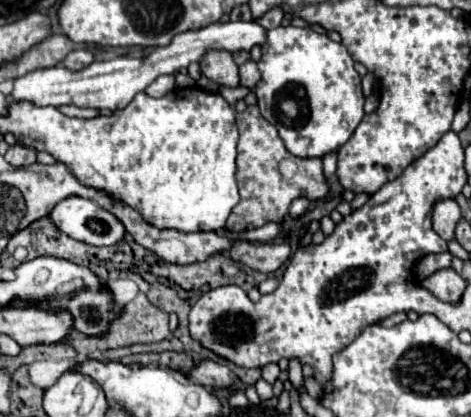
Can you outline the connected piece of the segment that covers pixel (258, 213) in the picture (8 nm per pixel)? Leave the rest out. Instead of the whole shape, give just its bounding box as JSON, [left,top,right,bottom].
[226,105,328,231]

